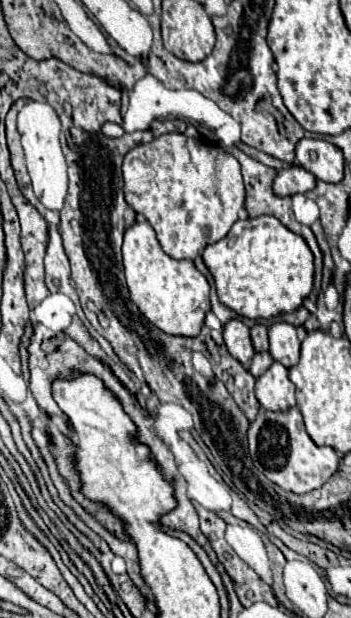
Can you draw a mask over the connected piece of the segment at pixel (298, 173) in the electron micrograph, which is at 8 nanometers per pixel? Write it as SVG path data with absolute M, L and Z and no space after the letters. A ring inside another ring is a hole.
M293 165L289 169L281 169L273 181L273 193L277 197L291 197L295 193L307 193L313 189L315 175L305 171L299 165Z

